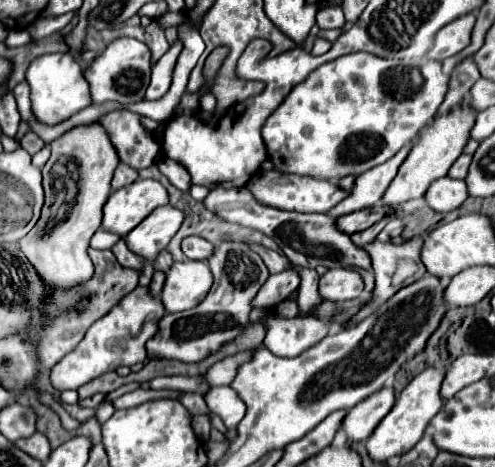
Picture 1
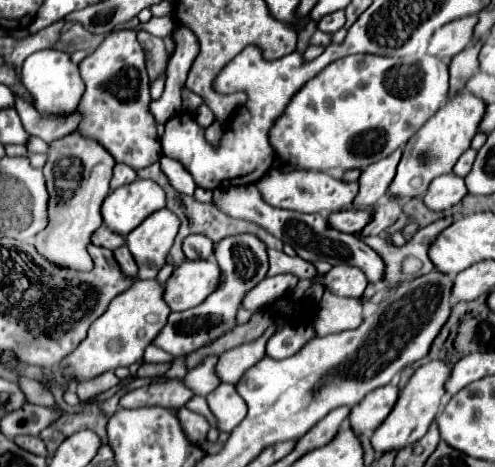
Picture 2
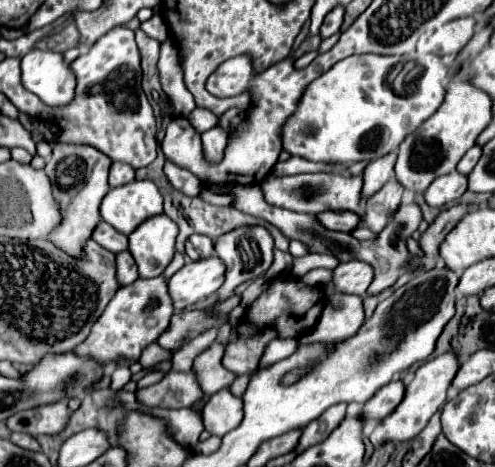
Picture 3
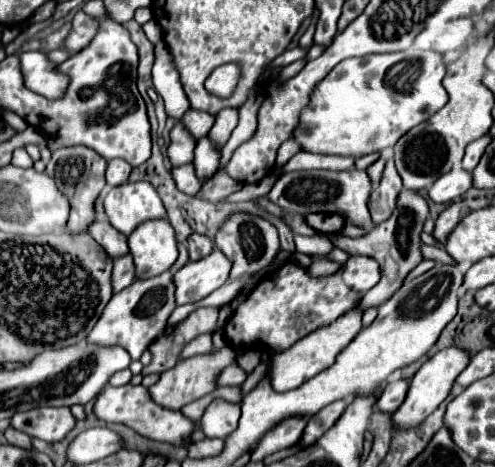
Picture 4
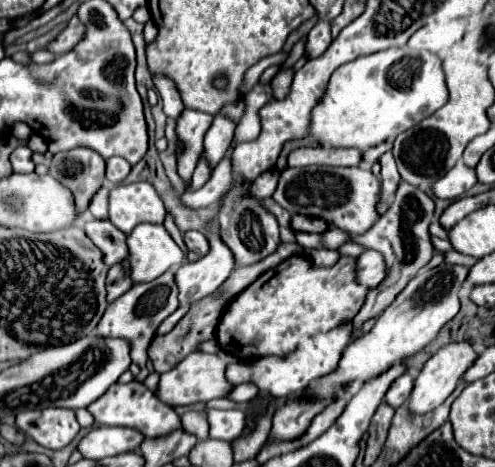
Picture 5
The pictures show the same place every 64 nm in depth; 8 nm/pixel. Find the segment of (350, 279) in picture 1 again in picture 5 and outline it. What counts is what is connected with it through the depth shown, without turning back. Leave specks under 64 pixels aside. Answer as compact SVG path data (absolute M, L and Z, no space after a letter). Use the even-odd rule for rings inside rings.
M364 252L356 258L356 282L364 284L366 288L376 288L386 274L384 260L378 252Z

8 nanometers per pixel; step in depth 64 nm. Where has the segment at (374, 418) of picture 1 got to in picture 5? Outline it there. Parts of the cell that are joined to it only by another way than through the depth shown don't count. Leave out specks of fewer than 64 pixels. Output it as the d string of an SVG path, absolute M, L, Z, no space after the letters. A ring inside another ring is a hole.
M402 374L402 376L396 378L396 380L392 382L392 386L388 388L384 402L386 402L388 406L392 406L392 408L400 408L400 406L408 400L408 396L410 396L410 392L412 392L412 386L414 386L414 378L412 378L410 374Z

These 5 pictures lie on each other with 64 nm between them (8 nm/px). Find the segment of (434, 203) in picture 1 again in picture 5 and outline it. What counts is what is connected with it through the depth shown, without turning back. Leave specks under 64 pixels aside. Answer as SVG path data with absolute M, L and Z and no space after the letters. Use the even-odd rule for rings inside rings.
M458 162L448 174L444 174L434 186L432 192L436 198L442 200L456 200L460 198L464 192L468 192L474 184L476 184L476 172L472 168L468 168L466 164Z

